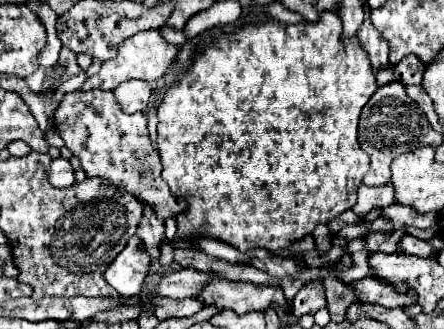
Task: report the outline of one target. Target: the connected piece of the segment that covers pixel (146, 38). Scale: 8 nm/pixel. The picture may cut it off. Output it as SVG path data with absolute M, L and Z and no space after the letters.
M151 29L145 33L137 33L125 41L121 41L121 45L117 47L117 57L113 61L105 61L97 73L97 81L99 81L99 89L107 89L113 91L117 89L121 83L131 81L131 79L141 79L141 81L155 81L159 79L165 69L169 67L169 63L173 61L173 57L177 55L177 47L169 45L167 41L161 39L161 33Z

